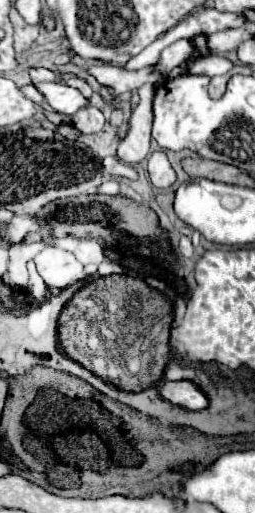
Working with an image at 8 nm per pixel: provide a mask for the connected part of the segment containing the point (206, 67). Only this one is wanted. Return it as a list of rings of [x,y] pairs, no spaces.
[[[209,56],[205,60],[199,60],[191,64],[189,72],[191,74],[205,74],[205,76],[217,76],[217,74],[227,74],[233,68],[233,62],[225,56]]]

